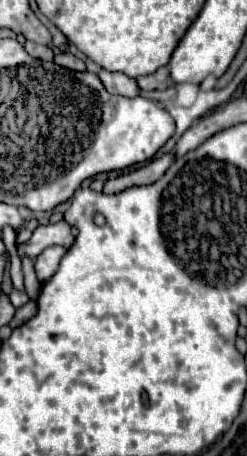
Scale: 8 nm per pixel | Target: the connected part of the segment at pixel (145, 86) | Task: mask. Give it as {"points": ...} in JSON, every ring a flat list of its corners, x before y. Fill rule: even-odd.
{"points":[[160,67,158,71,154,71,154,73,150,73,150,75,138,77,138,79,136,79,136,83,138,83,138,87,140,87,142,91,168,89,168,87,172,87,172,85,174,85,174,83,172,83,172,79,170,79,170,75,168,75,168,69,166,69,166,67]]}

